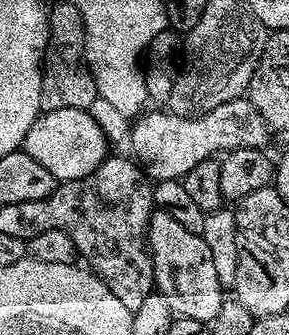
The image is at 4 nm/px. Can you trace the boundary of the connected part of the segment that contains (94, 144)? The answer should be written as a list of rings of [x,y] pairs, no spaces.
[[[60,108],[39,114],[26,133],[26,154],[32,156],[32,160],[38,161],[42,167],[48,168],[58,183],[88,176],[108,156],[106,134],[92,115],[90,110],[80,108]]]

